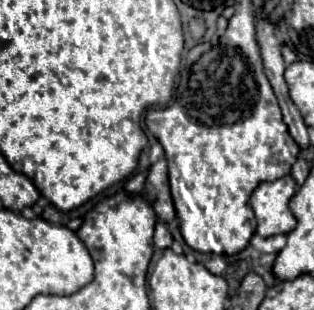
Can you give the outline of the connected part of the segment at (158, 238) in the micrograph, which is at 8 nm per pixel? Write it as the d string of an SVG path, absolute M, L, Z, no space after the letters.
M158 222L156 224L156 232L154 232L154 244L158 246L158 248L170 248L170 244L172 244L172 236L170 236L170 232L168 232L168 228L166 228L166 224L164 222Z

